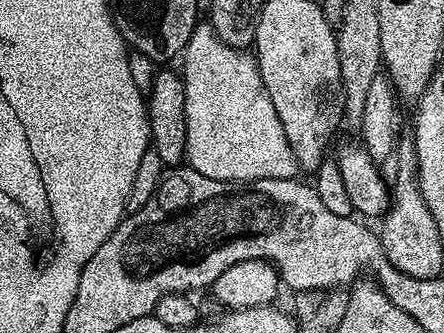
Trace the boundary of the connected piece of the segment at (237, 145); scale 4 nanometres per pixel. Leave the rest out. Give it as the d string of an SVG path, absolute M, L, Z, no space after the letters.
M200 23L195 26L189 43L183 49L181 54L182 61L181 76L185 87L185 127L187 128L187 156L185 161L190 168L196 169L198 173L206 177L216 177L219 181L256 181L266 177L294 178L300 172L299 164L295 162L295 156L289 147L289 139L285 139L285 131L281 127L281 119L277 119L277 107L273 107L273 99L269 99L269 91L261 79L259 65L250 52L229 47L229 43L225 43L220 39L217 31L210 23Z

